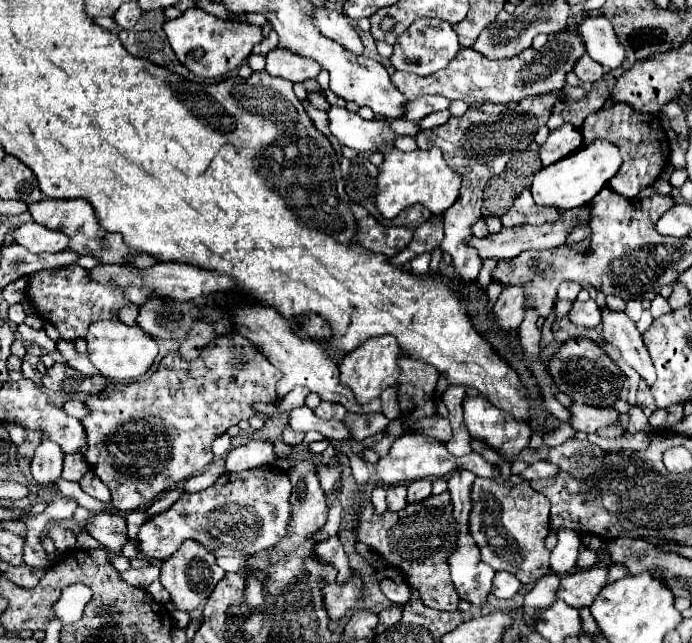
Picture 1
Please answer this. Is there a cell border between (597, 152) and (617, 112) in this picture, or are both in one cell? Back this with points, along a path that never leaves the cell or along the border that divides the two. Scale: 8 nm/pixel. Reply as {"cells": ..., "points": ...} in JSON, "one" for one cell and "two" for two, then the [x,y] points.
{"cells":"two","points":[[583,146],[591,145],[597,140],[609,141],[612,145],[616,145],[623,157],[620,169]]}

